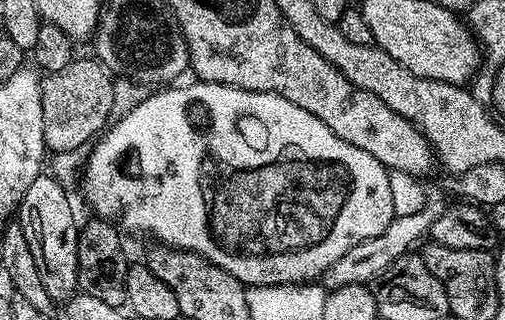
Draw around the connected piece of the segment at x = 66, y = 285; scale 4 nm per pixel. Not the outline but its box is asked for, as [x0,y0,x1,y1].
[19,173,79,301]

